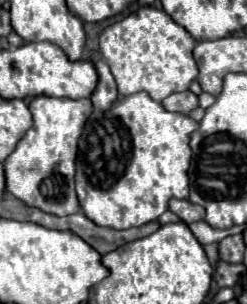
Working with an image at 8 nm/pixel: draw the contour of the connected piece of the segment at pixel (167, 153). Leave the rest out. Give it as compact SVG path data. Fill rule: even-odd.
M145 92L119 98L111 110L95 110L79 140L75 190L83 214L97 222L125 230L157 220L171 198L187 198L189 136L197 122L187 114L167 112Z

